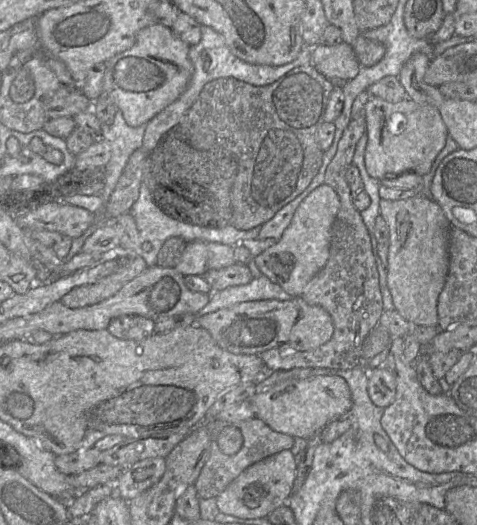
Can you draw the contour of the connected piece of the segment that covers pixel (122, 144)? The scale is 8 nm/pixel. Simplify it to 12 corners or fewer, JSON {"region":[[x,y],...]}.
{"region":[[117,110],[101,125],[111,148],[104,167],[106,206],[129,157],[143,145],[146,124],[130,127]]}

